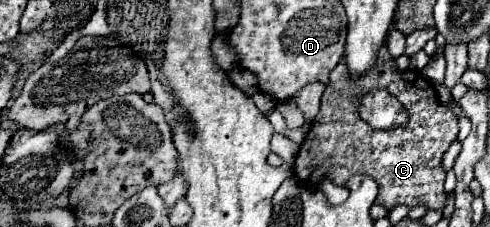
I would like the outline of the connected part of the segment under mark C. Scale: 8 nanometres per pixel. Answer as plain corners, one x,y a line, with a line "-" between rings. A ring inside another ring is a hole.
383,47
379,51
377,63
365,72
357,85
347,81
347,67
343,61
331,71
317,119
313,119
311,131
301,143
299,155
295,159
295,175
305,187
311,189
319,187
323,179
343,185
353,175
369,175
379,185
375,203
389,211
399,205
409,209
417,205
427,205
427,209
443,209
447,195
443,193
445,171
441,167
441,157
449,143
457,139
457,133
457,117
437,99
435,85
429,83
421,73
410,69
399,71
395,59
-
353,87
361,91
359,97
351,93
-
377,87
389,89
391,95
395,95
407,107
411,123
405,129
375,131
359,117
363,95

